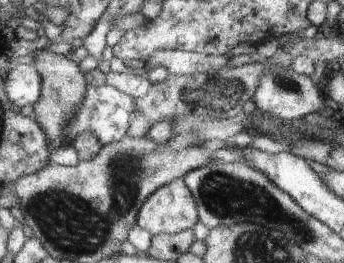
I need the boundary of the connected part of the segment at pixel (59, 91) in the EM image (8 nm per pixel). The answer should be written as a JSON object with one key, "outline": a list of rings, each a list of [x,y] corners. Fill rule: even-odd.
{"outline":[[[49,46],[43,50],[35,50],[32,55],[32,65],[35,66],[37,72],[41,73],[41,76],[44,76],[41,98],[33,105],[35,119],[49,134],[49,144],[52,148],[62,148],[67,142],[69,126],[73,124],[73,120],[76,120],[79,114],[77,110],[81,110],[85,102],[88,79],[72,56],[54,53],[50,51]]]}

